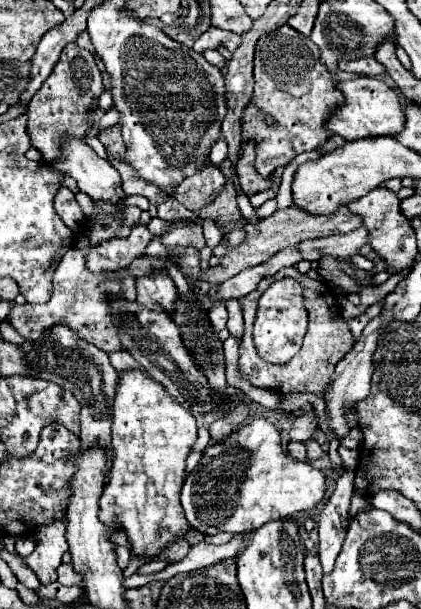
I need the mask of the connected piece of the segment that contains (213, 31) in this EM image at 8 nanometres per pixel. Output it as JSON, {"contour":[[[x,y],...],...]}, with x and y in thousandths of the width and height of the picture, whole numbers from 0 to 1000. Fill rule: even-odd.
{"contour":[[[494,46],[466,69],[461,69],[461,82],[466,85],[485,85],[494,79],[513,79],[513,76],[532,76],[542,79],[546,85],[556,85],[575,69],[575,59],[570,56],[551,56],[551,53],[537,53],[537,49],[523,49],[523,46]]]}

